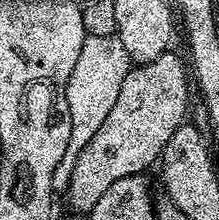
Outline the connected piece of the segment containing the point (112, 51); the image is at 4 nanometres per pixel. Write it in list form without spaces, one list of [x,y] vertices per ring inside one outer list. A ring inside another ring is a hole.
[[[86,36],[80,49],[80,58],[72,68],[72,77],[68,77],[66,86],[68,109],[72,113],[72,137],[60,165],[56,165],[56,173],[52,173],[55,192],[65,192],[72,177],[74,159],[84,149],[84,145],[88,145],[88,141],[96,137],[96,129],[104,125],[104,117],[108,117],[112,105],[116,105],[116,97],[120,97],[120,85],[124,85],[124,77],[130,72],[131,66],[131,57],[117,37]]]

